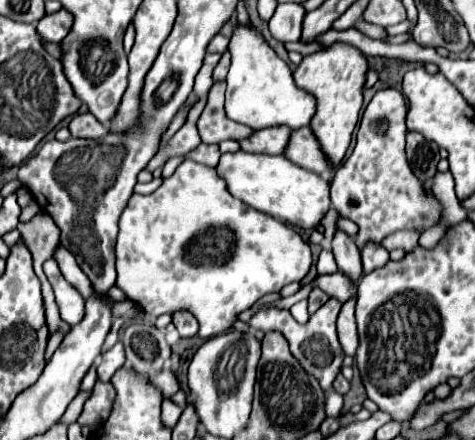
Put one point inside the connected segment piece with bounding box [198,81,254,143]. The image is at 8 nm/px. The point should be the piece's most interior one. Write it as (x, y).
(213, 126)

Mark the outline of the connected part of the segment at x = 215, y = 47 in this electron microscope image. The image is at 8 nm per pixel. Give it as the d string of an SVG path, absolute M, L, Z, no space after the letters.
M216 35L216 37L210 41L208 51L210 51L210 53L224 53L224 51L228 49L228 43L230 43L228 37L224 37L224 35Z

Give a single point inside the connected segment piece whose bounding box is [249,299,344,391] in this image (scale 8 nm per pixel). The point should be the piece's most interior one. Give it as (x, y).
(315, 344)

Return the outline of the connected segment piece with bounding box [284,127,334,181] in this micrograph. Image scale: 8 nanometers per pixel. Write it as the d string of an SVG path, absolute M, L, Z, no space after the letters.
M302 127L298 131L292 131L290 143L288 143L284 155L292 163L322 175L326 181L330 181L334 175L334 165L326 159L326 153L318 149L318 139L310 131L310 127Z

